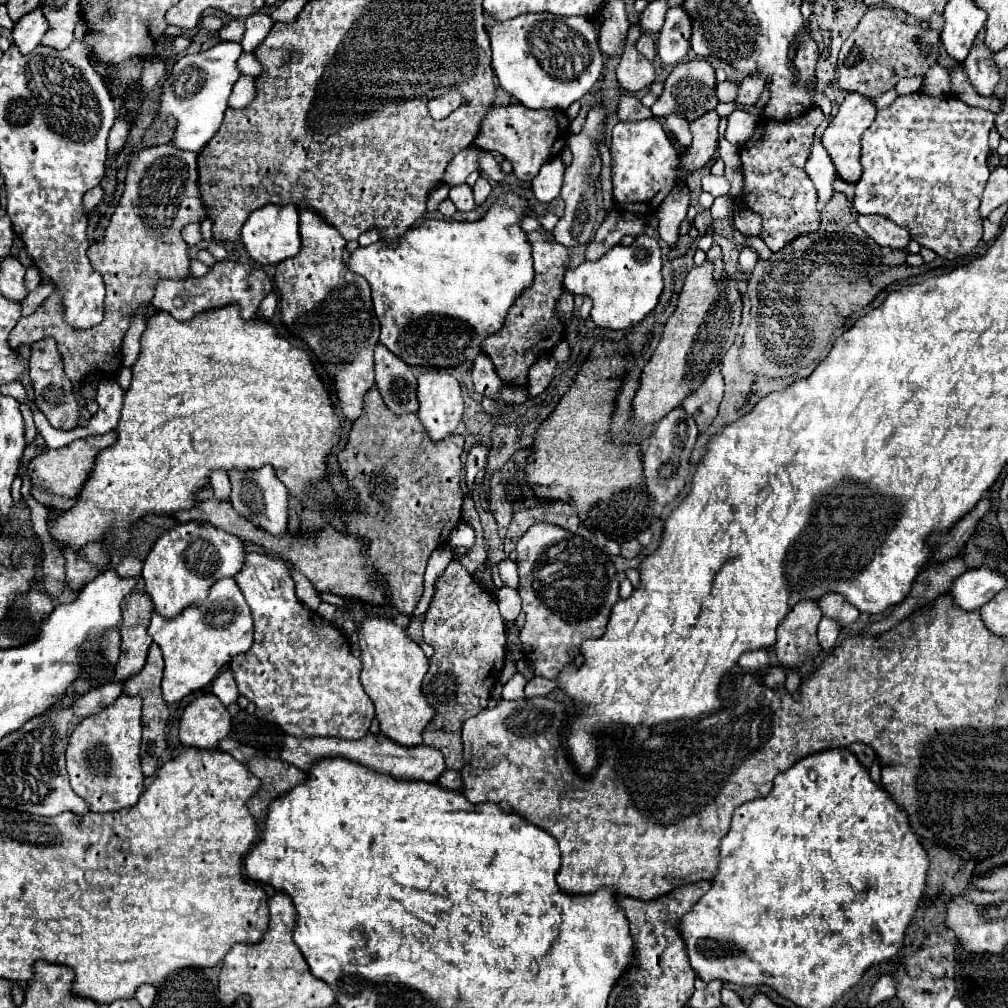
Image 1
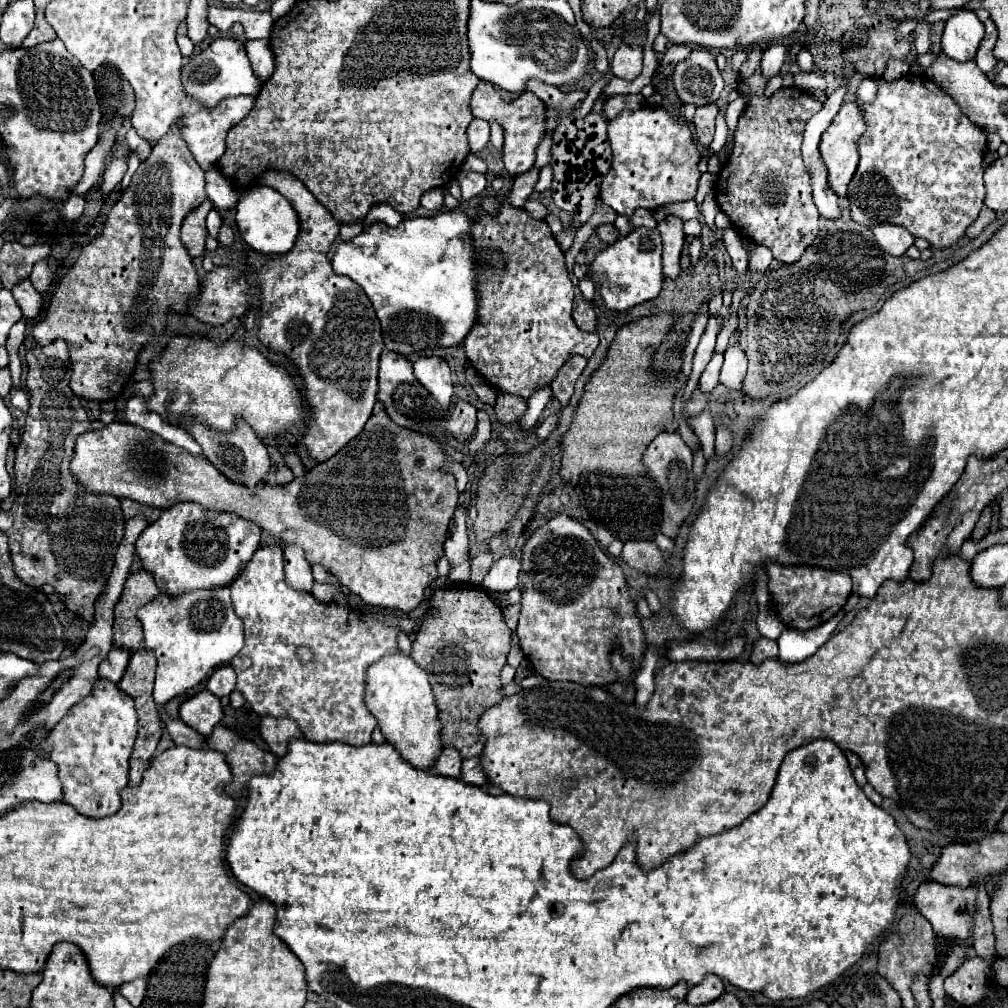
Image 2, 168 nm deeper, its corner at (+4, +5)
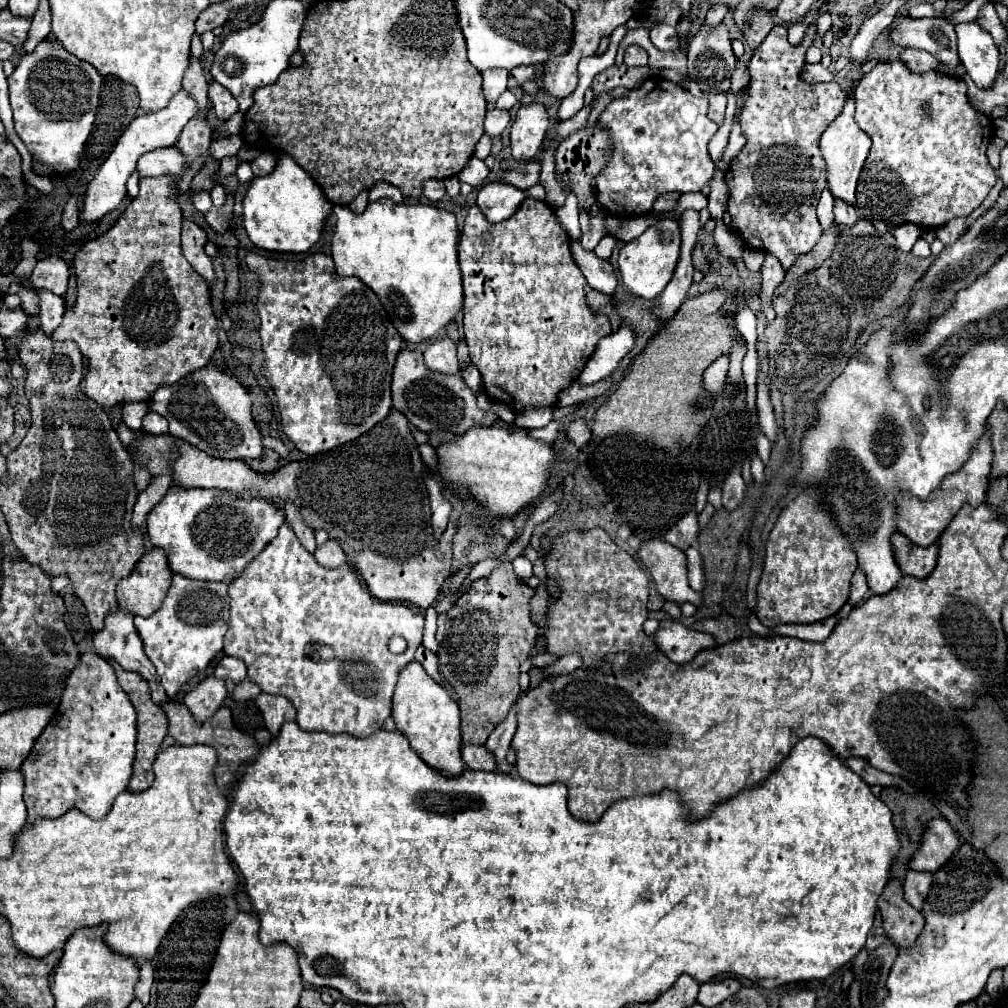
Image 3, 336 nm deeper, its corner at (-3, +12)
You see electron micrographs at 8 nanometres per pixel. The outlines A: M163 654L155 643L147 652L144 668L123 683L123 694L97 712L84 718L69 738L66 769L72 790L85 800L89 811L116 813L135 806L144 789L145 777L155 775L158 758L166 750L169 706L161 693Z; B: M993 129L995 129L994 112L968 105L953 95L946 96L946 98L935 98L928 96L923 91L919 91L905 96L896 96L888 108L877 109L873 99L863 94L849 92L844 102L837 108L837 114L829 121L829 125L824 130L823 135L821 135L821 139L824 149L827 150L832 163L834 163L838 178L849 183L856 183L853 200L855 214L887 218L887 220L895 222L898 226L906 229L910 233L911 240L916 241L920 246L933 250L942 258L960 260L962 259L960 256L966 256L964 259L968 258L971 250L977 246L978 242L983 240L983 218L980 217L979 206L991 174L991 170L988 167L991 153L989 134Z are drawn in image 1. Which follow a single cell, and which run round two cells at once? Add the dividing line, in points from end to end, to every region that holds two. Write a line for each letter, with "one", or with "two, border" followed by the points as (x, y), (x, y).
A: two, border (123, 693), (136, 695), (141, 700), (139, 764), (144, 777)
B: two, border (877, 109), (873, 120), (860, 136), (859, 162), (862, 168), (860, 177), (856, 182)

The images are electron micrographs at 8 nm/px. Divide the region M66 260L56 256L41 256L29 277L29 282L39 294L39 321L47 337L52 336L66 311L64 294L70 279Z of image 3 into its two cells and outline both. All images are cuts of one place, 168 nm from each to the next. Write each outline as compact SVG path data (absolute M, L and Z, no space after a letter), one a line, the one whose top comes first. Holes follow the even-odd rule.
M41 256L29 277L31 286L36 291L48 290L56 296L64 297L70 279L70 270L66 260L56 256Z
M48 290L38 291L39 294L39 321L40 329L43 329L47 337L52 336L61 321L66 311L65 299L62 296L56 296Z

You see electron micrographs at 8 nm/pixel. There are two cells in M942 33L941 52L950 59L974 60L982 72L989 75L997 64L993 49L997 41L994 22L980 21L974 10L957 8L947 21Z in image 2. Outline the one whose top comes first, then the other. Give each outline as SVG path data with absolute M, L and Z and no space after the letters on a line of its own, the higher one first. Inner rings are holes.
M957 8L947 21L942 33L941 52L950 59L969 62L976 56L985 27L974 10Z
M989 18L983 25L985 27L985 35L982 41L980 41L979 48L973 60L982 72L989 75L997 64L996 57L993 55L993 49L997 41L997 30L994 22Z

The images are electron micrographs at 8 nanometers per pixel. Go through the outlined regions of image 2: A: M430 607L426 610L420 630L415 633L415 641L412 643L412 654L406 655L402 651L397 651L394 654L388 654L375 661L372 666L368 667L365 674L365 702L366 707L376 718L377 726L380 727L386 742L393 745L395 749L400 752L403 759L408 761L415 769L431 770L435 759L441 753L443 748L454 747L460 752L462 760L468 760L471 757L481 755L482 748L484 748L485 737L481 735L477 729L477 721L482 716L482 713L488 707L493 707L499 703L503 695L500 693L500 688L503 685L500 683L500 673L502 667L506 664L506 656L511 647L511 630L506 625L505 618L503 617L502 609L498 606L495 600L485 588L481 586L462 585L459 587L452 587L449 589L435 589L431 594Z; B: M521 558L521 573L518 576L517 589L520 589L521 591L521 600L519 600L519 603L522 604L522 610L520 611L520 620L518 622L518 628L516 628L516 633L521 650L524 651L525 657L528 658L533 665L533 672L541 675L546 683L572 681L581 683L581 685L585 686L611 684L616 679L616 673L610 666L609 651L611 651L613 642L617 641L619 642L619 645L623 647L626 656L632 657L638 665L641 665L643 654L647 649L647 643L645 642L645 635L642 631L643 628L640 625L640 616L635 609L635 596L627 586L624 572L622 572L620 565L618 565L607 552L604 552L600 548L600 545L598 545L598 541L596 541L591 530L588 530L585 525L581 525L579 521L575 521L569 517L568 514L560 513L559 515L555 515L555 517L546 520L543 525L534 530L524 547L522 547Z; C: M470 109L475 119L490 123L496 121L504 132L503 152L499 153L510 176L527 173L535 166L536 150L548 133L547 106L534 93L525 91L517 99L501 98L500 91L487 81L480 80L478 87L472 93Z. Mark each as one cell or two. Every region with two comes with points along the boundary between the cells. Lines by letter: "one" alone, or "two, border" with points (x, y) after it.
A: two, border (411, 655), (425, 673), (430, 685), (443, 747)
B: one
C: one

